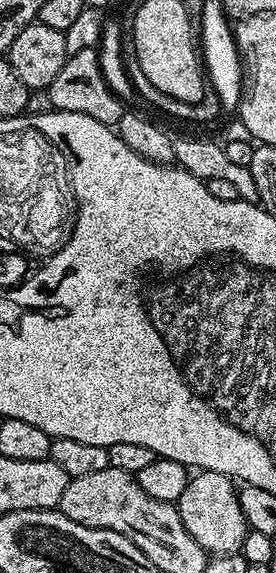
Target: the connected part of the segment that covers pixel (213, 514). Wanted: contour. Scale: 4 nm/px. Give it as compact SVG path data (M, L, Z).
M213 471L193 474L186 489L182 489L178 506L182 525L186 525L186 533L190 533L190 537L194 537L194 541L202 545L202 549L207 551L209 556L240 554L250 528L242 513L237 488L227 475Z

